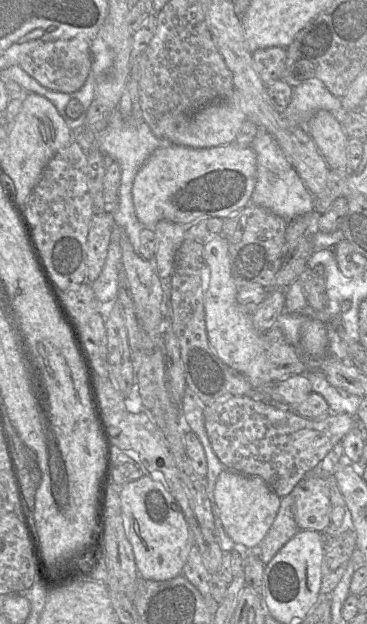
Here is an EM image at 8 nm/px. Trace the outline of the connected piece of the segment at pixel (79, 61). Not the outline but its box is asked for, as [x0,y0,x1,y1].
[19,37,91,93]

